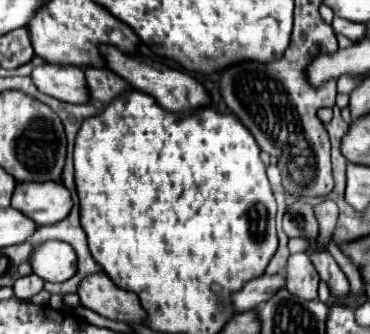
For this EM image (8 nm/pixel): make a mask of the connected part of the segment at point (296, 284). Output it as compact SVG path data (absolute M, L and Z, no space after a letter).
M305 253L291 255L287 261L285 273L287 273L287 289L293 295L299 295L303 299L315 299L317 297L319 273Z

